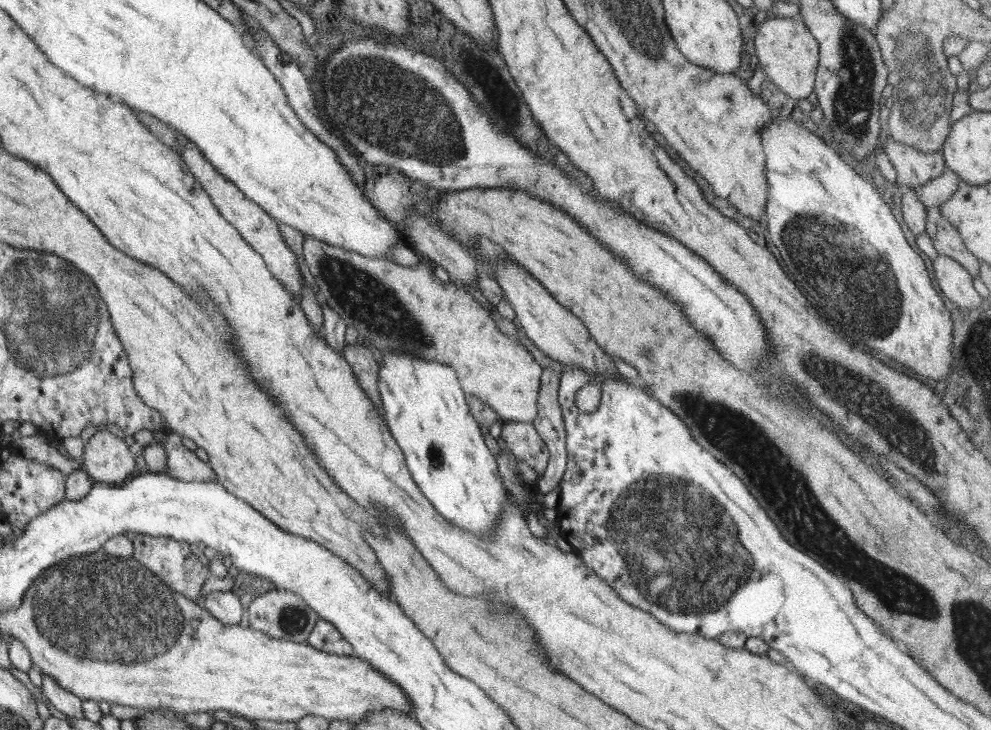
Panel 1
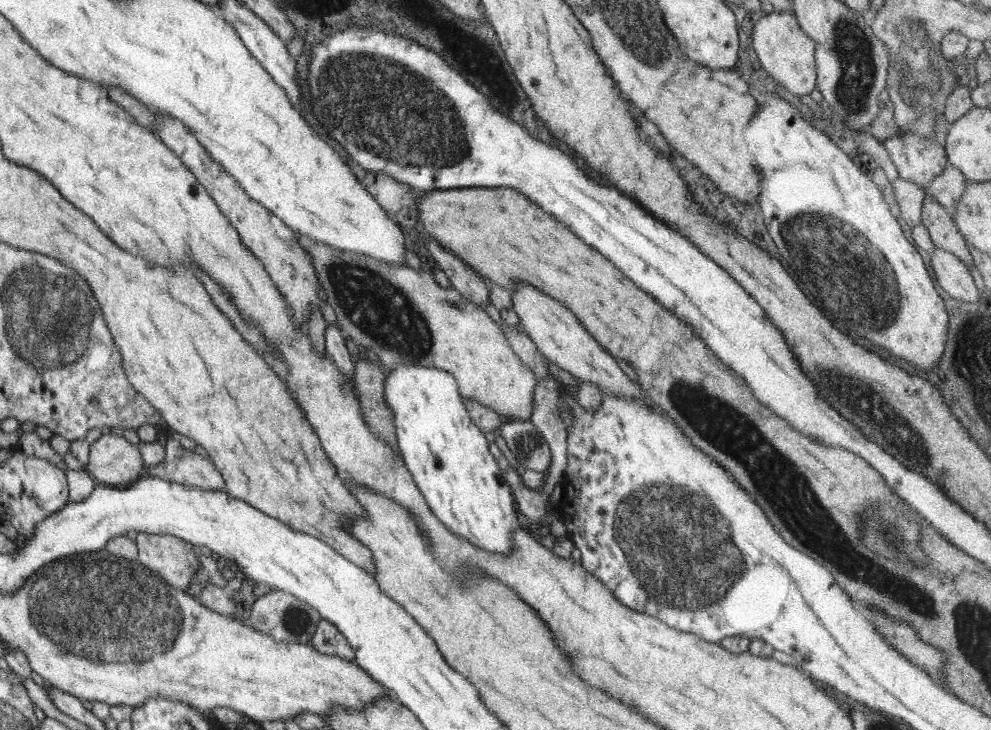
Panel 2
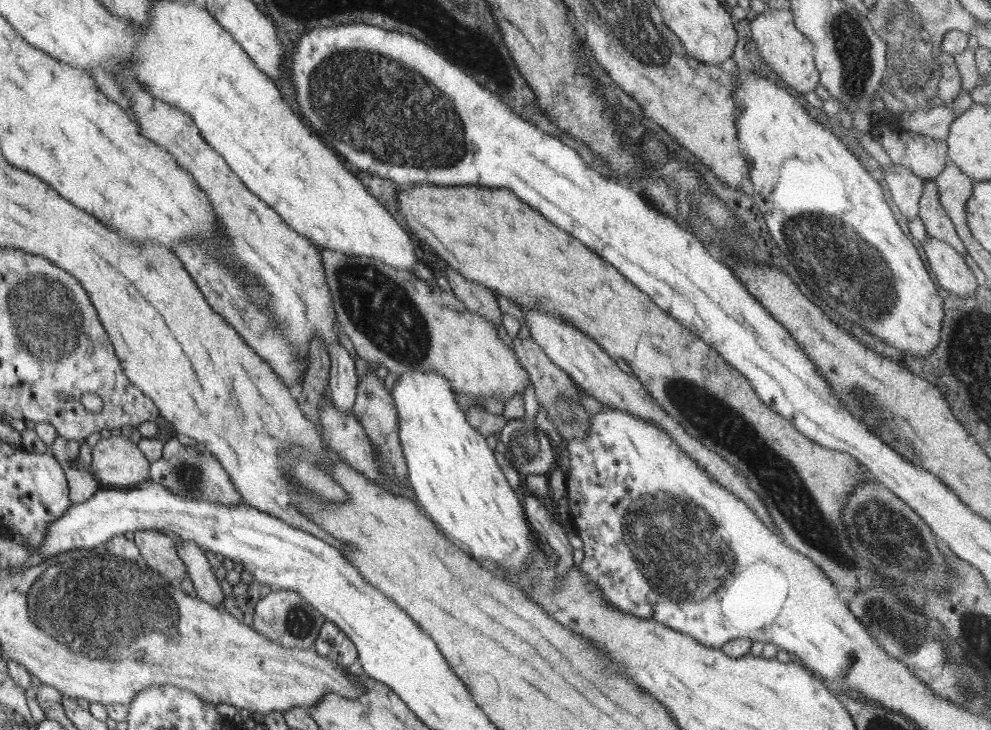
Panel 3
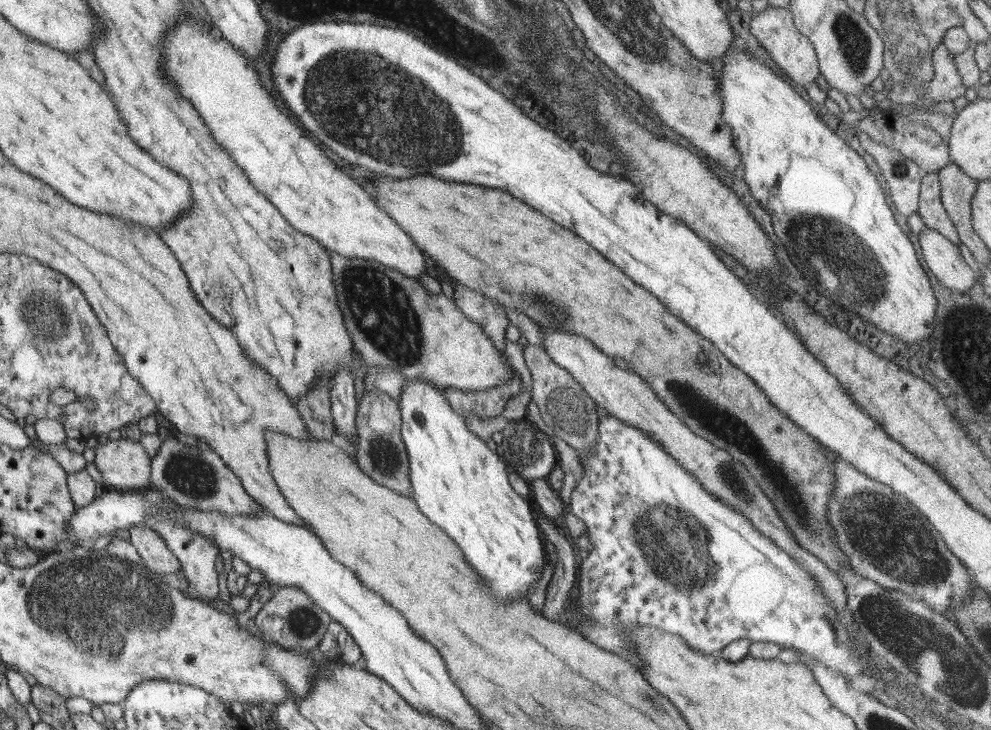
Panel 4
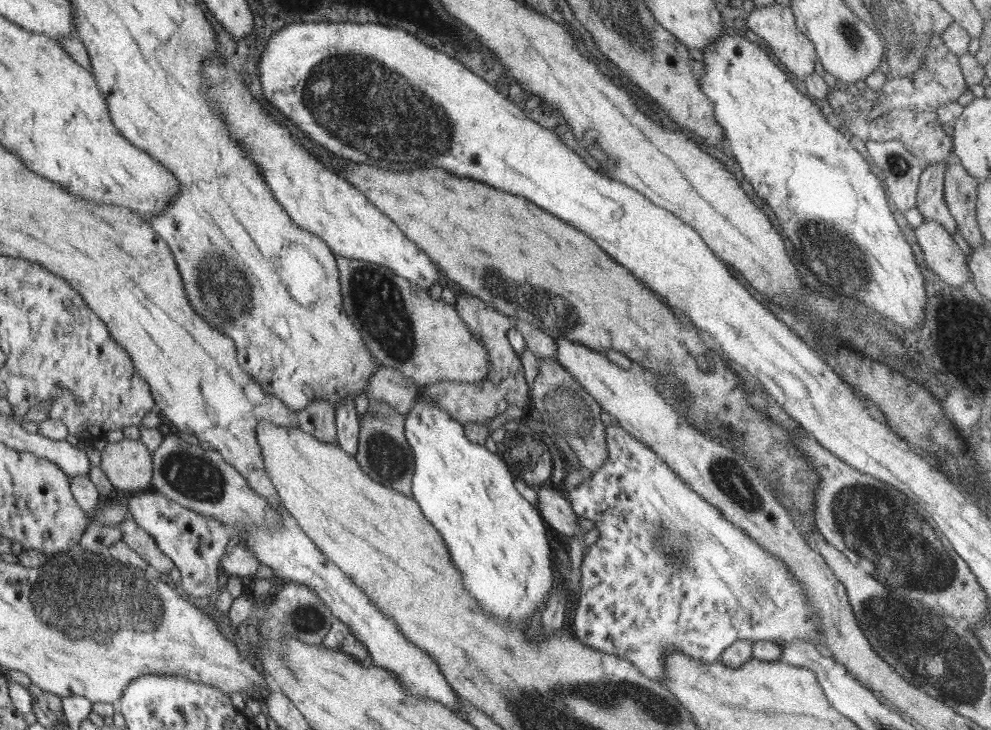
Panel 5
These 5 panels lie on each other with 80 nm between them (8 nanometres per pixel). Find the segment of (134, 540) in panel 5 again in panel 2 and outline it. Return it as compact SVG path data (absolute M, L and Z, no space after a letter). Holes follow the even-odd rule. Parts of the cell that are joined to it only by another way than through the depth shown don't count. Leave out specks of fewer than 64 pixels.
M139 533L136 538L137 560L149 570L154 570L166 583L176 589L190 591L190 582L194 574L202 572L202 564L198 563L192 544L170 535Z

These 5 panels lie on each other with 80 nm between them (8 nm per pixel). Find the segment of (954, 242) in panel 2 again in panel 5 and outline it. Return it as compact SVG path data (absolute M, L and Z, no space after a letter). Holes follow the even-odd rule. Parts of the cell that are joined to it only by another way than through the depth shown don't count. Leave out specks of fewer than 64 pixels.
M937 162L925 167L919 180L917 204L926 221L939 222L953 236L957 222L945 201L944 184L948 162Z

